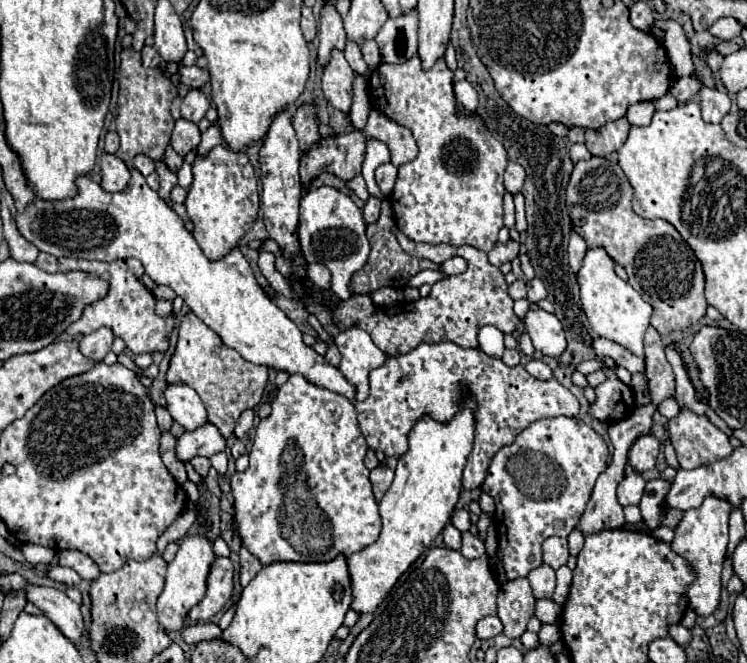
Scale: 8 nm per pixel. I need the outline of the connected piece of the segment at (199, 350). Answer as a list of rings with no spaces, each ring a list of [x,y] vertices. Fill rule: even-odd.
[[[188,311],[178,327],[178,343],[170,359],[166,381],[182,381],[190,387],[196,387],[196,393],[202,397],[205,405],[208,423],[216,425],[224,437],[230,437],[238,415],[244,409],[252,409],[260,403],[268,383],[268,367],[244,361],[234,349],[226,347],[220,337],[208,325],[204,325],[204,321],[200,321],[192,311]]]

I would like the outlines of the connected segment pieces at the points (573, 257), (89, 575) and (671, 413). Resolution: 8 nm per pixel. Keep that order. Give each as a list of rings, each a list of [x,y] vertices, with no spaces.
[[[572,231],[568,253],[570,253],[570,269],[572,269],[576,275],[578,275],[578,271],[580,271],[580,265],[582,265],[582,259],[584,259],[584,253],[586,253],[586,251],[588,251],[586,241],[584,241],[578,233]]]
[[[58,551],[56,557],[58,557],[58,565],[72,567],[86,581],[94,581],[100,575],[100,569],[96,567],[96,563],[88,555],[80,553],[80,551]]]
[[[670,397],[670,399],[666,399],[666,401],[662,401],[662,403],[660,403],[658,411],[660,411],[664,417],[672,419],[672,417],[676,417],[676,415],[680,413],[680,405],[676,403],[676,399],[674,399],[674,397]]]

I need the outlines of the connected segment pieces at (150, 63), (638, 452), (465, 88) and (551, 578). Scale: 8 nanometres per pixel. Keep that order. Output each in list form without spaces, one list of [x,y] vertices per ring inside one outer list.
[[[144,47],[140,53],[142,53],[144,67],[158,67],[162,63],[162,57],[158,55],[158,51],[154,47]]]
[[[644,435],[644,437],[640,437],[640,439],[632,445],[630,455],[628,455],[628,463],[630,463],[632,469],[638,471],[638,473],[650,471],[650,469],[656,465],[658,451],[660,451],[658,439],[656,439],[654,435]]]
[[[466,79],[458,81],[454,85],[454,93],[456,93],[456,101],[458,101],[458,107],[460,107],[460,113],[474,113],[476,111],[478,93]]]
[[[540,565],[532,569],[532,573],[528,573],[528,581],[536,599],[552,599],[552,593],[556,587],[556,575],[552,567]]]

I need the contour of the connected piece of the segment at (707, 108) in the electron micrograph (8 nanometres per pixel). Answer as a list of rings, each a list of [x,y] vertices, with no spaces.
[[[702,87],[698,95],[702,105],[702,117],[706,123],[720,123],[722,117],[730,111],[730,97],[726,91]]]

